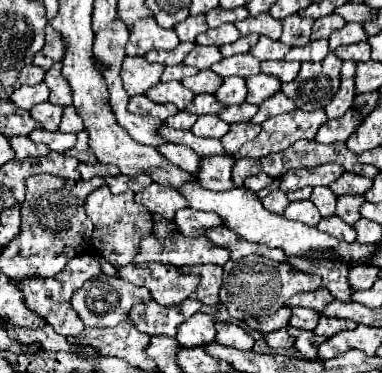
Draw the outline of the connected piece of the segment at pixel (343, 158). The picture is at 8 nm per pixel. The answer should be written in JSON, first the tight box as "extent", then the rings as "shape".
{"extent":[260,140,364,178],"shape":[[[298,140],[294,146],[260,160],[262,170],[272,176],[280,178],[280,174],[286,174],[292,168],[316,168],[320,164],[336,162],[346,168],[346,172],[364,174],[364,164],[358,162],[358,154],[350,152],[344,142],[334,144],[318,144],[316,140]]]}

